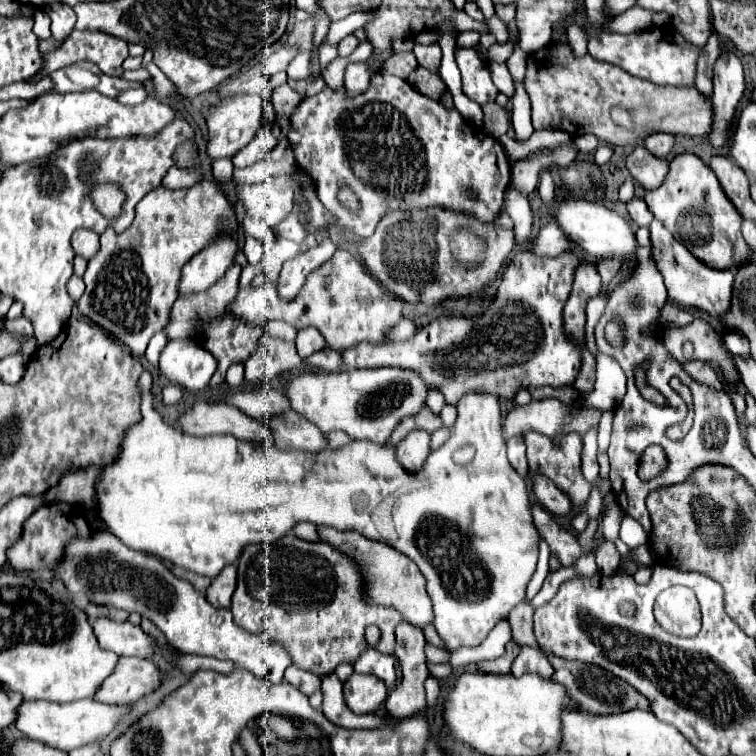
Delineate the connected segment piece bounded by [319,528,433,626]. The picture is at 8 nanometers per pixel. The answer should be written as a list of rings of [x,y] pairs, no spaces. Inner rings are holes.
[[[319,528],[319,536],[323,542],[329,542],[331,546],[339,548],[341,552],[357,558],[363,564],[363,572],[367,576],[367,600],[369,604],[385,604],[385,606],[395,606],[401,614],[403,620],[423,626],[433,620],[431,612],[431,600],[425,592],[425,576],[421,576],[421,570],[413,560],[409,560],[405,554],[397,552],[395,548],[389,548],[387,544],[373,542],[357,532],[339,532],[335,528]]]

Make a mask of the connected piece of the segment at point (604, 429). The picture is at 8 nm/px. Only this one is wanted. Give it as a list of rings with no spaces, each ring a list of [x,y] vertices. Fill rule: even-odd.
[[[603,410],[601,420],[599,420],[599,452],[607,452],[609,448],[611,422],[613,422],[613,410]]]

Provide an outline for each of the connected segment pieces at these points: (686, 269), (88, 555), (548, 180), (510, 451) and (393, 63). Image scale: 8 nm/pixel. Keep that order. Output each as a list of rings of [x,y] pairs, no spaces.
[[[653,220],[649,230],[651,230],[653,260],[657,264],[657,270],[665,278],[669,298],[681,306],[695,306],[713,316],[715,320],[721,320],[721,316],[725,316],[731,306],[733,280],[735,280],[733,272],[731,270],[717,272],[713,268],[705,268],[705,264],[701,264],[695,256],[691,256],[691,252],[681,242],[673,240],[673,236],[663,228],[659,220]]]
[[[109,530],[71,540],[57,568],[53,568],[53,582],[63,584],[71,596],[83,594],[93,604],[121,608],[129,614],[137,612],[141,618],[151,620],[179,652],[233,660],[237,666],[267,678],[271,684],[281,684],[285,668],[291,666],[285,648],[277,646],[267,636],[257,638],[247,634],[233,622],[231,610],[211,606],[187,580],[179,580],[163,560],[125,546]]]
[[[543,170],[541,172],[541,180],[539,180],[539,196],[543,202],[547,204],[553,204],[553,198],[555,198],[555,182],[553,182],[553,176],[549,170]]]
[[[513,438],[507,442],[507,456],[509,456],[509,462],[513,464],[513,468],[521,474],[521,476],[527,476],[527,458],[525,458],[525,440],[523,438]]]
[[[413,52],[393,54],[393,56],[385,62],[385,66],[383,66],[385,72],[395,74],[395,76],[401,76],[401,78],[407,78],[415,68],[417,68],[417,60],[415,60],[415,54],[413,54]]]

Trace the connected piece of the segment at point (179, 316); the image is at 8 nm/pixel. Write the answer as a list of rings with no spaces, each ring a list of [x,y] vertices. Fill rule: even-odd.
[[[233,264],[225,276],[205,292],[191,296],[191,300],[177,300],[171,310],[169,324],[165,328],[169,340],[177,338],[195,338],[195,322],[197,320],[211,320],[225,312],[225,306],[233,302],[239,290],[239,266]]]

